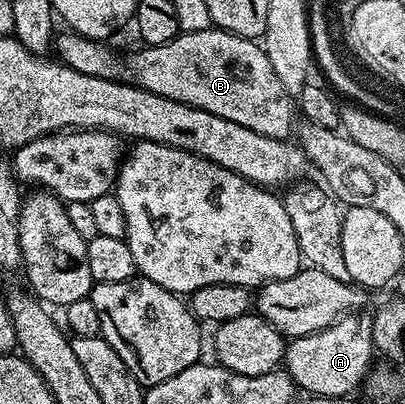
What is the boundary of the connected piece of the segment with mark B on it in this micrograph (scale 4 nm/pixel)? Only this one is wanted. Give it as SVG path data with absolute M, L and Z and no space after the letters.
M212 27L197 32L180 32L160 46L145 45L133 53L121 56L107 48L107 45L100 40L86 39L83 35L72 31L66 34L59 33L54 36L54 58L83 76L101 77L102 80L133 84L144 88L147 92L157 93L158 96L193 105L194 108L204 109L205 112L214 113L217 117L224 117L227 121L235 121L237 125L253 129L262 136L287 139L290 131L292 134L295 125L292 96L285 91L281 80L277 78L264 48L252 39L245 39L231 31Z

